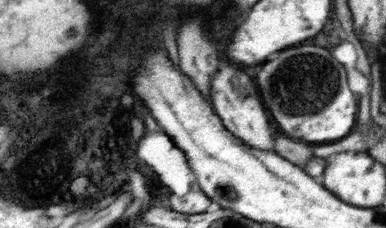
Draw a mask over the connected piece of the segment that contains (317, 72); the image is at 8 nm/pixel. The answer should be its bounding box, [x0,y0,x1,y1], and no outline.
[256,46,356,142]

